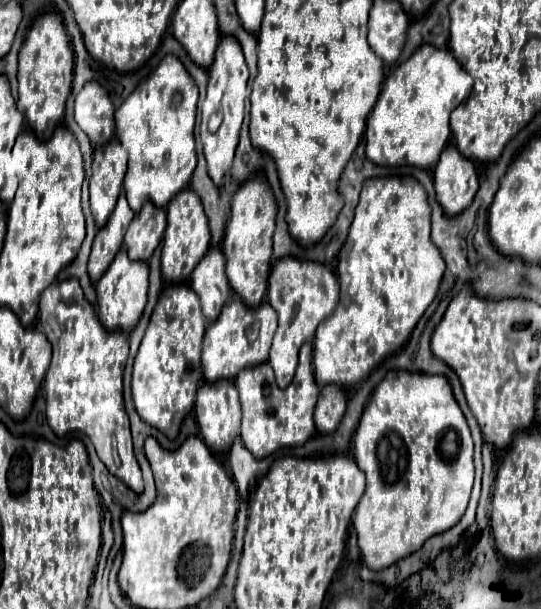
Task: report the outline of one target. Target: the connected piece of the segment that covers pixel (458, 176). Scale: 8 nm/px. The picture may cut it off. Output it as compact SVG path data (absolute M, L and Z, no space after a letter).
M450 143L442 151L442 157L432 171L432 177L438 203L448 215L464 211L478 191L476 165L472 161L466 161L466 157L462 157L462 153L454 149L454 143Z

